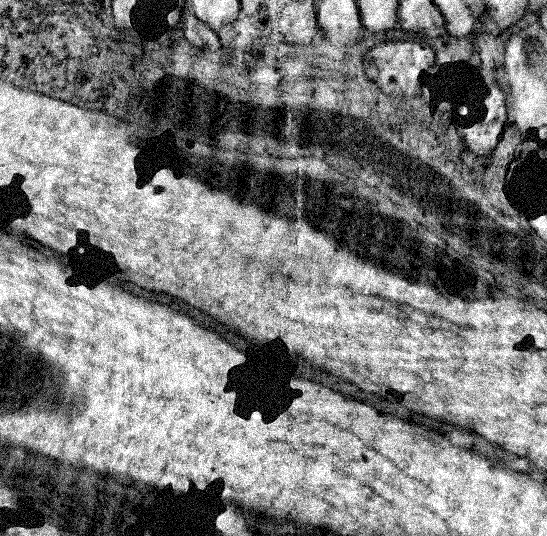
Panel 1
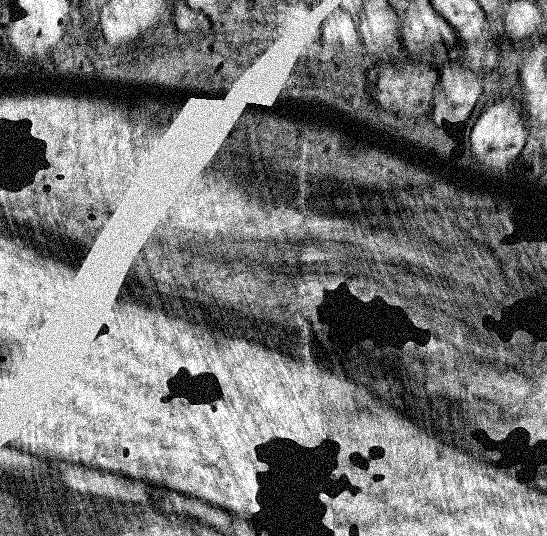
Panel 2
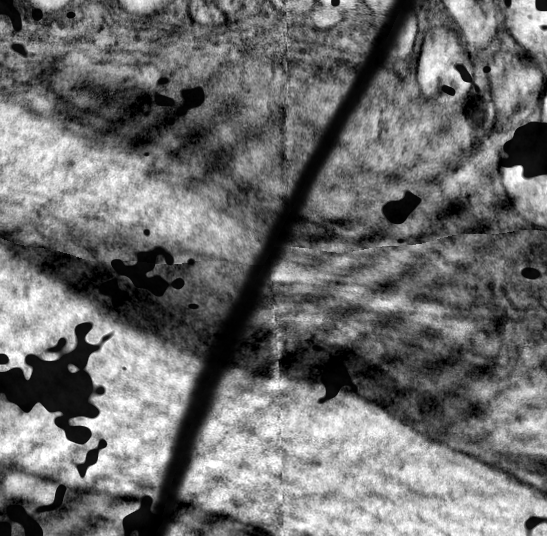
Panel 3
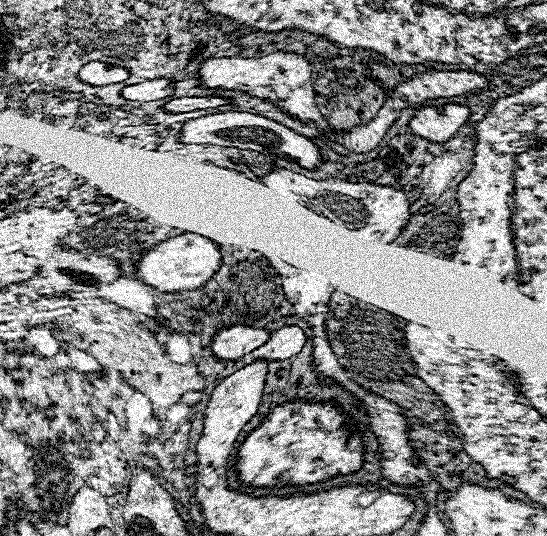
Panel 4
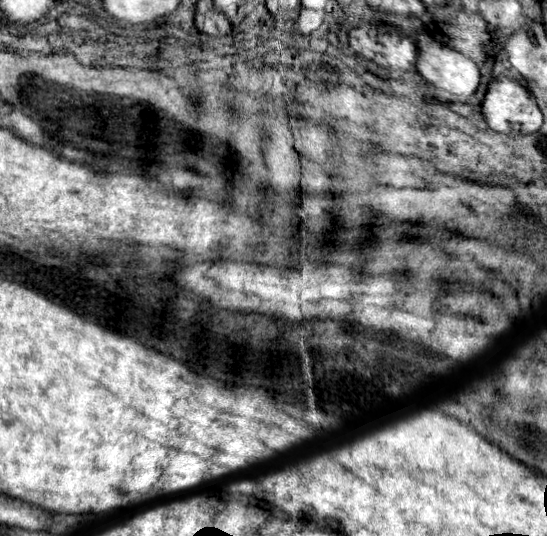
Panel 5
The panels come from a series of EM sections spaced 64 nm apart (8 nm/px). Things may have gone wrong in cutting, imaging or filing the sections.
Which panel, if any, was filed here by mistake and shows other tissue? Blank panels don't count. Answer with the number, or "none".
4

